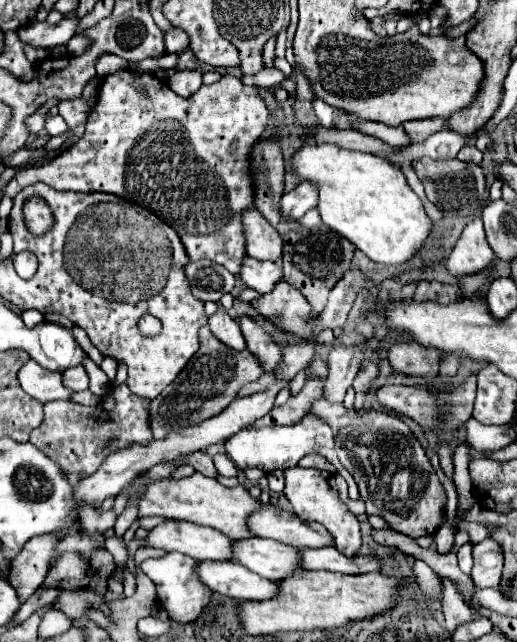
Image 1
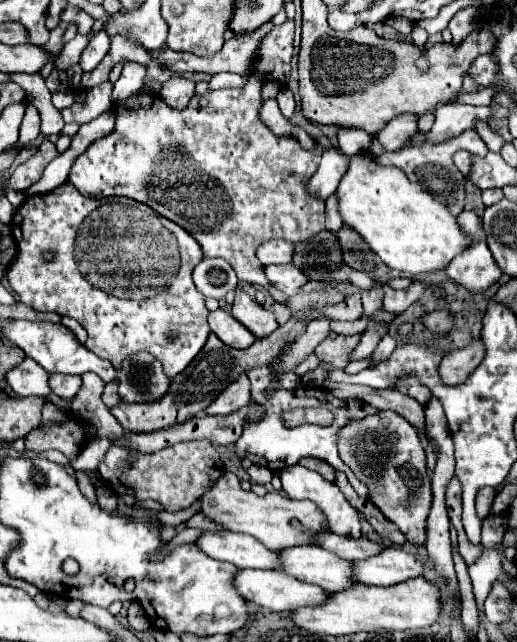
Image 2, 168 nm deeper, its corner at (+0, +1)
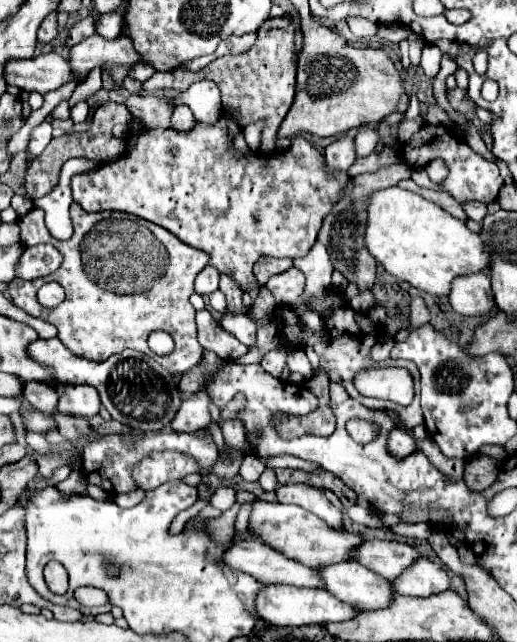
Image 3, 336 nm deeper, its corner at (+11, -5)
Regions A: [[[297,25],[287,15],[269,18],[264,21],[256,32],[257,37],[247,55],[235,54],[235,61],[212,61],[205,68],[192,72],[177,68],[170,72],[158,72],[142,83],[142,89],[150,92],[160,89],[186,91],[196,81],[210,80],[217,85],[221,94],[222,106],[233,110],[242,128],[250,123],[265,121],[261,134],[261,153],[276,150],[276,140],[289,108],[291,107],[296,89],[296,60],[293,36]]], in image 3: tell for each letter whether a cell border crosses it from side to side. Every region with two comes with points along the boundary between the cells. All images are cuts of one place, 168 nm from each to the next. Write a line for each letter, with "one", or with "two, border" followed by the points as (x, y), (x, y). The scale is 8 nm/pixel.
A: one

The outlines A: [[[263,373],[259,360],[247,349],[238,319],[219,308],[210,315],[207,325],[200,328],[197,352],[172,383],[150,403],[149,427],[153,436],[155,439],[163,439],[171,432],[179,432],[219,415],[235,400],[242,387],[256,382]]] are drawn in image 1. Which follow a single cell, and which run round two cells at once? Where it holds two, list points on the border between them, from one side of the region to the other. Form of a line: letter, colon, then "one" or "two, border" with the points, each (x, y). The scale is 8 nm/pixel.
A: two, border (207, 325), (206, 327), (211, 333), (229, 347), (236, 350), (246, 349)

